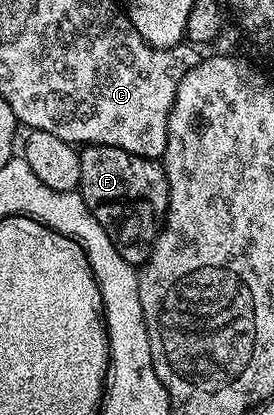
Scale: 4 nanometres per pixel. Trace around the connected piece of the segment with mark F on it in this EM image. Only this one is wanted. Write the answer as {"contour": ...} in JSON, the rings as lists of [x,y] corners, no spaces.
{"contour":[[[83,145],[80,150],[80,193],[90,214],[104,228],[116,252],[135,268],[150,259],[150,250],[166,221],[168,180],[161,161],[136,156],[115,146]]]}

